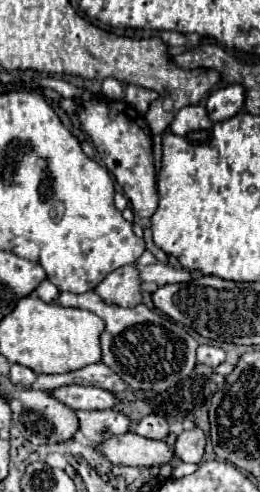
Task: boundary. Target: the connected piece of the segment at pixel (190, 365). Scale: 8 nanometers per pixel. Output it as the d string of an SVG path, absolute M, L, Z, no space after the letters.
M94 290L84 294L62 292L58 302L62 306L90 310L104 320L106 328L104 334L100 336L102 362L110 366L110 370L114 370L130 388L162 392L178 384L194 370L198 342L182 326L156 314L146 304L138 304L136 308L106 306L106 302L102 302L102 298L94 294Z

